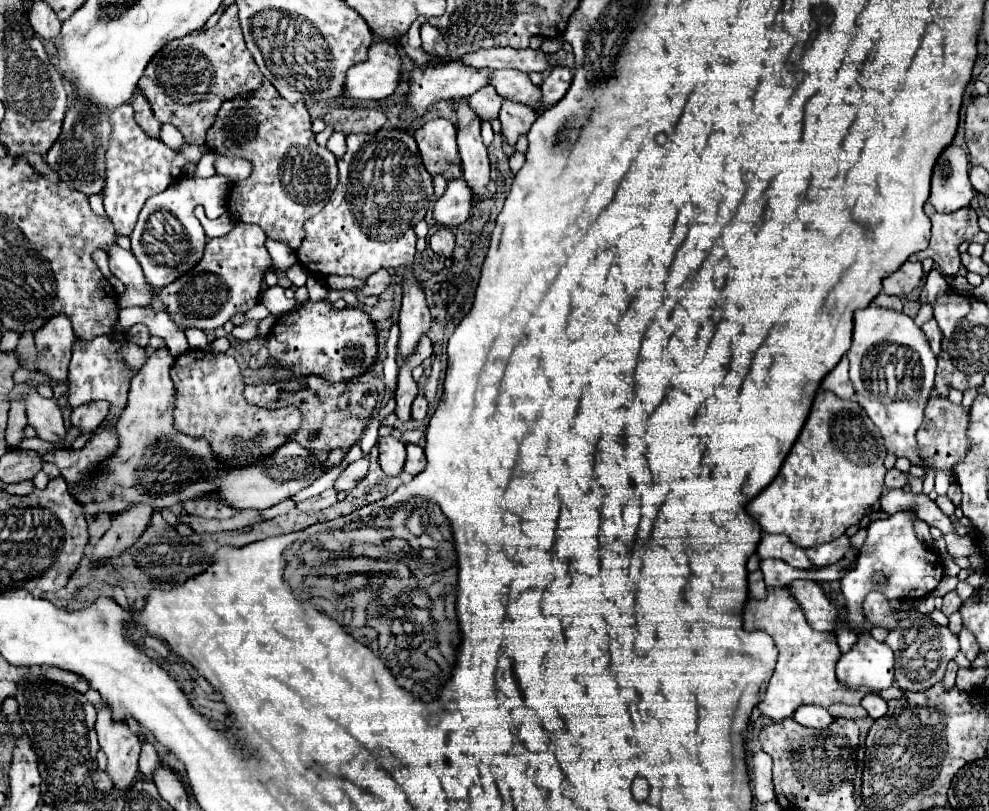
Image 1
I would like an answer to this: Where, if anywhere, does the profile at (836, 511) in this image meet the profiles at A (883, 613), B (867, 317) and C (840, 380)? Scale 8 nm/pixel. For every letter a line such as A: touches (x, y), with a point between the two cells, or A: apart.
A: apart
B: touches (873, 422)
C: touches (836, 394)

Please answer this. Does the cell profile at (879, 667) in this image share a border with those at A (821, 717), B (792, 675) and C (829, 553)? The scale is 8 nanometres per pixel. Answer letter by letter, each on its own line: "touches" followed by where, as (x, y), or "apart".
A: apart
B: touches (846, 684)
C: apart

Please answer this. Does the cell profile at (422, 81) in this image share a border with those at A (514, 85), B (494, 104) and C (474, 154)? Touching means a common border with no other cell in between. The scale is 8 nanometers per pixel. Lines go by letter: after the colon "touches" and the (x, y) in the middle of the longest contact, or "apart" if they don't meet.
A: touches (490, 76)
B: touches (477, 91)
C: touches (457, 99)

